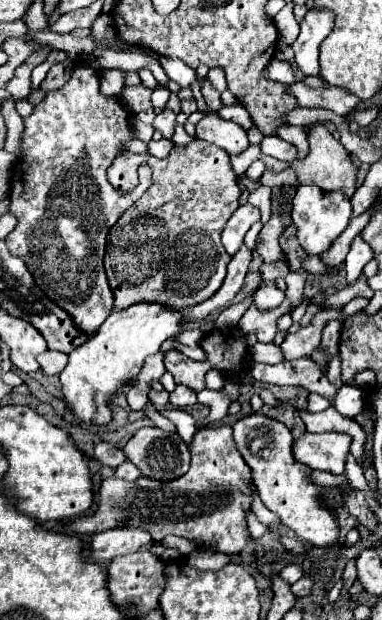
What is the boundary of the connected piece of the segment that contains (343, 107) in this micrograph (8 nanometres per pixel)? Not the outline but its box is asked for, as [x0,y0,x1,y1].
[288,83,360,115]

